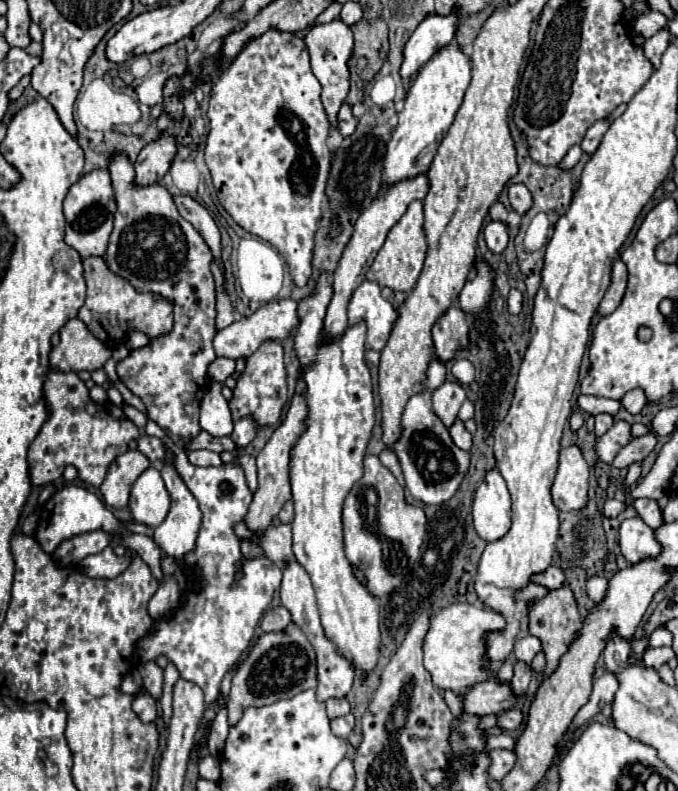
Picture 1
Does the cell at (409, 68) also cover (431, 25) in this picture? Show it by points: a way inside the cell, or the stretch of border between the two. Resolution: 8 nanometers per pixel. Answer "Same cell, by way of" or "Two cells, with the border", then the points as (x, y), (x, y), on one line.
Same cell, by way of (421, 45)

